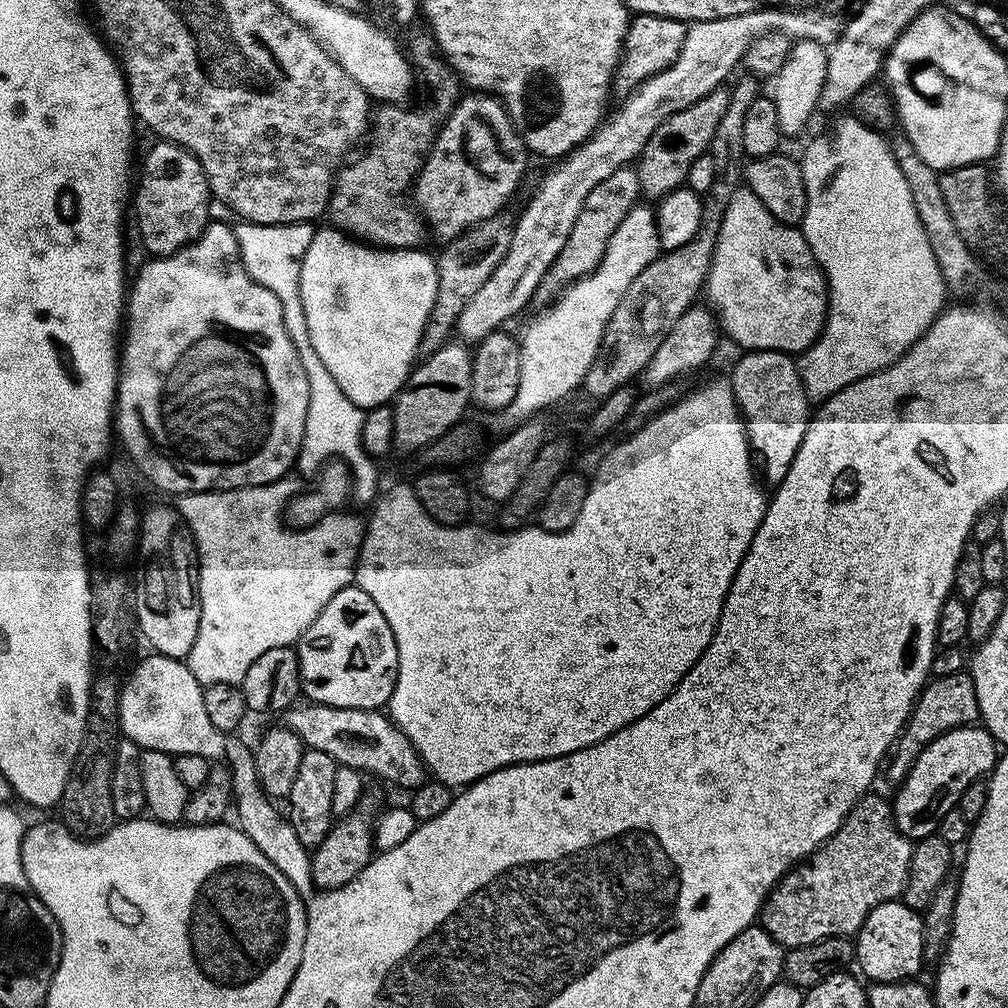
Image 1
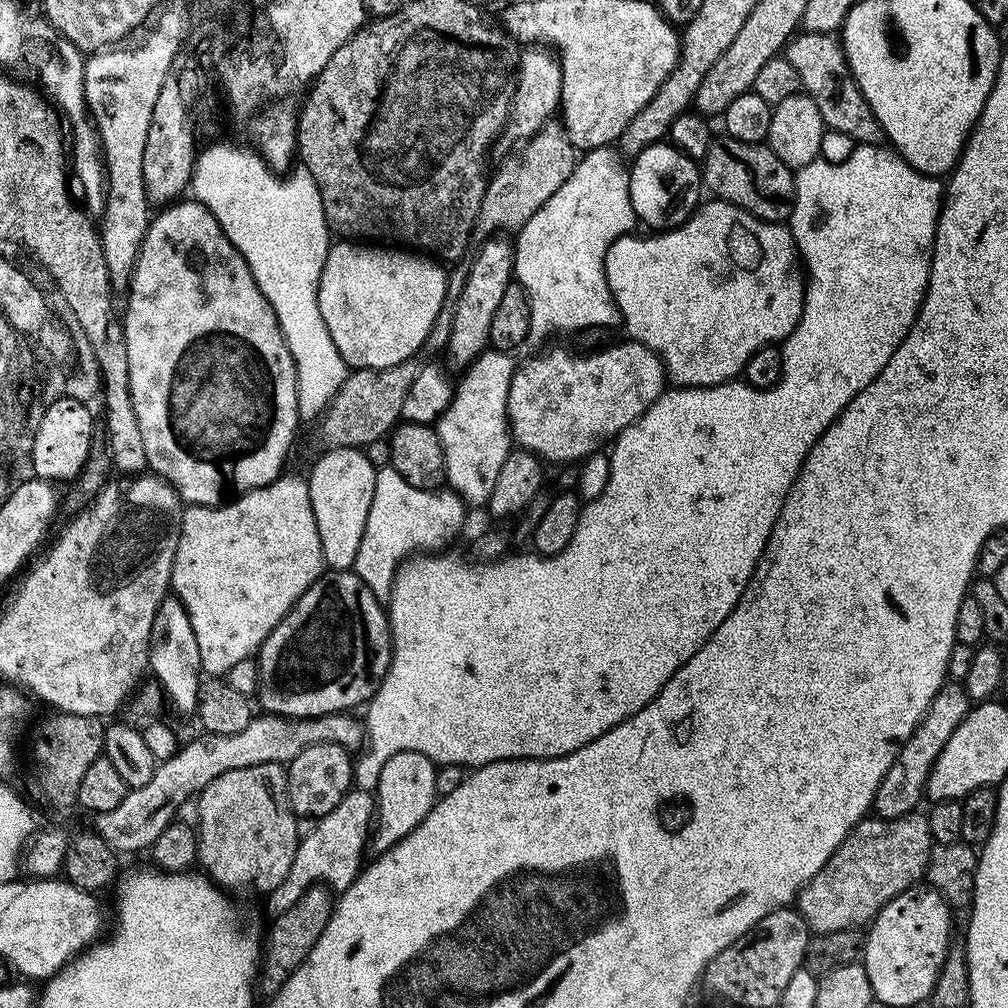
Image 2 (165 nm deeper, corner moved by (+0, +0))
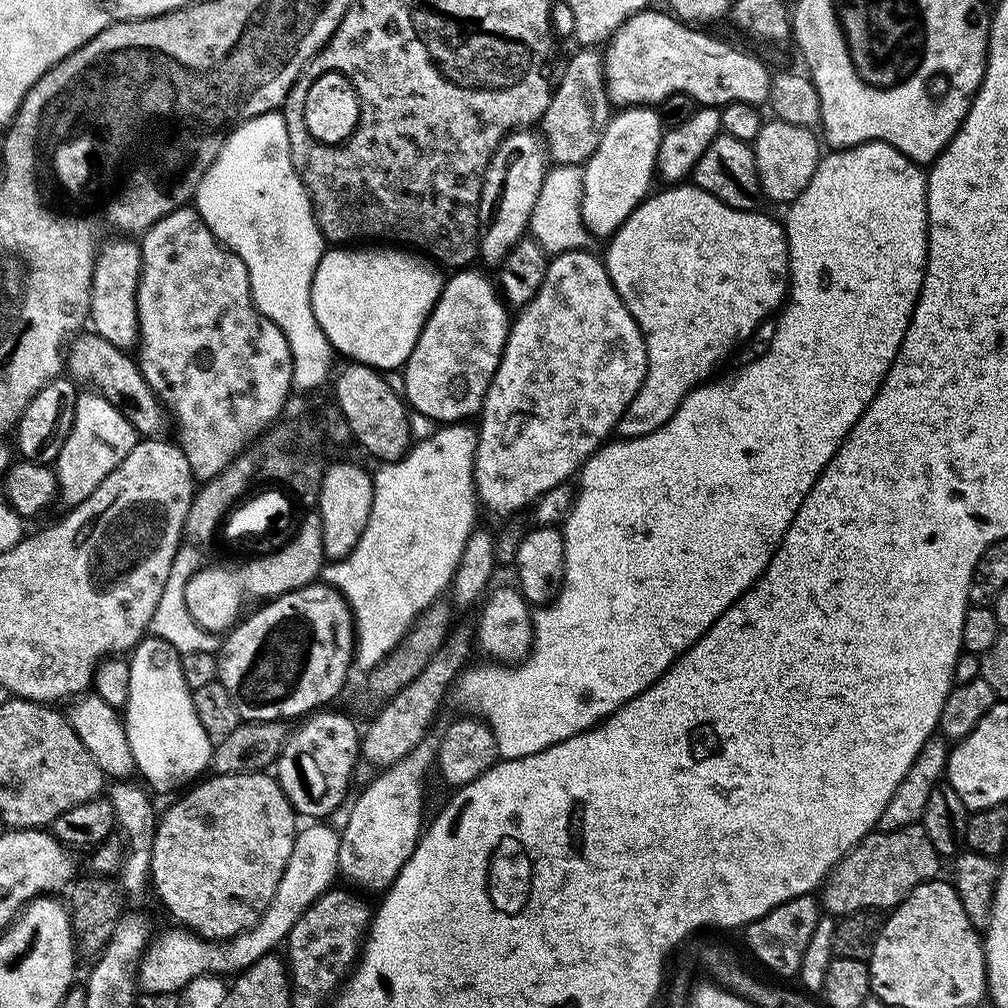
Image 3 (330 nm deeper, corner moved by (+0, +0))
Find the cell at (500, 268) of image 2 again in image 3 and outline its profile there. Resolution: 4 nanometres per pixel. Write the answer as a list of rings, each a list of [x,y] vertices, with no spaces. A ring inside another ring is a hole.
[[[513,130],[509,132],[488,163],[488,169],[484,175],[484,185],[480,191],[480,227],[482,235],[478,244],[481,249],[510,249],[529,231],[531,210],[534,209],[534,202],[538,199],[543,180],[550,169],[550,159],[545,149],[545,142],[536,132],[535,134],[532,133],[532,130]]]

